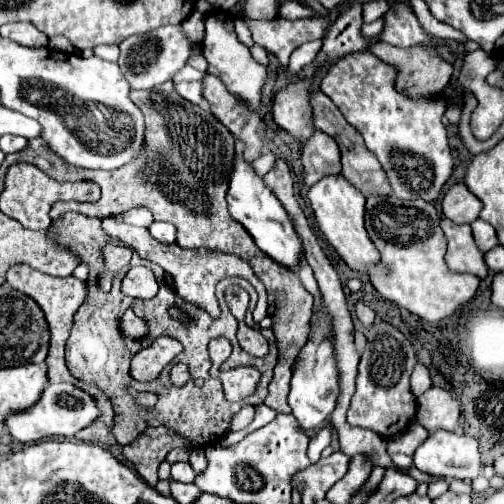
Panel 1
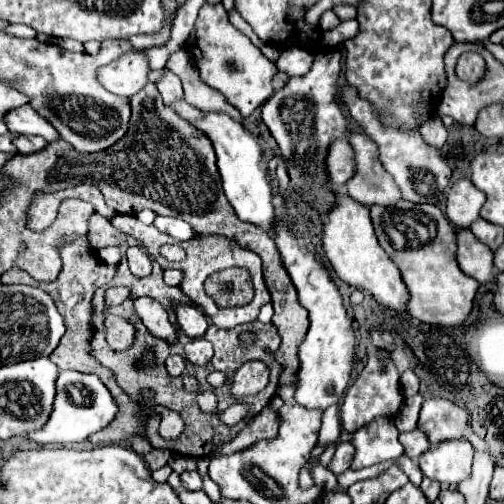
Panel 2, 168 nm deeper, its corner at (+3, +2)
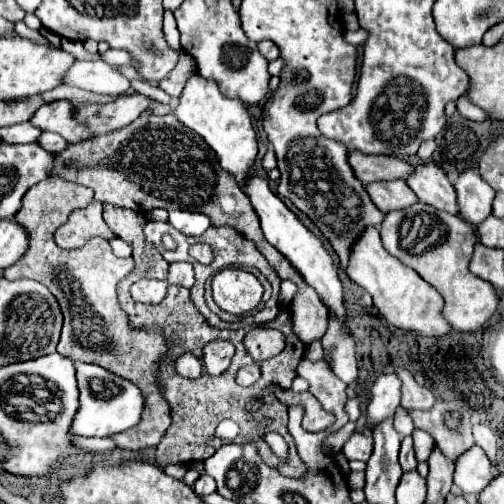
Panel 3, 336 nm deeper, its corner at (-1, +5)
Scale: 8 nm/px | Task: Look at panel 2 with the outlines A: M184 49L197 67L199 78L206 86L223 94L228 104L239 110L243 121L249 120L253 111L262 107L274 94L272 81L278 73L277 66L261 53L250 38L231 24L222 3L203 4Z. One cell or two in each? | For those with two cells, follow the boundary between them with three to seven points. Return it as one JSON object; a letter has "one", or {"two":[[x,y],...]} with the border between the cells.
{"A":"one"}

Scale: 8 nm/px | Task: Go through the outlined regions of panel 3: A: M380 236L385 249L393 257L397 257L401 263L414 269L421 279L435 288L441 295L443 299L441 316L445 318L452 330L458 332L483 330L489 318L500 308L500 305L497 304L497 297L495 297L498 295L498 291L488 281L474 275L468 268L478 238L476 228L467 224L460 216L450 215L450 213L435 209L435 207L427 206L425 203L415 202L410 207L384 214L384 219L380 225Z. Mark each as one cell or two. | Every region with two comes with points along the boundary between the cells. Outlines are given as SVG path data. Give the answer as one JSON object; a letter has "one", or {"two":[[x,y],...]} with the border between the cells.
{"A":"one"}

